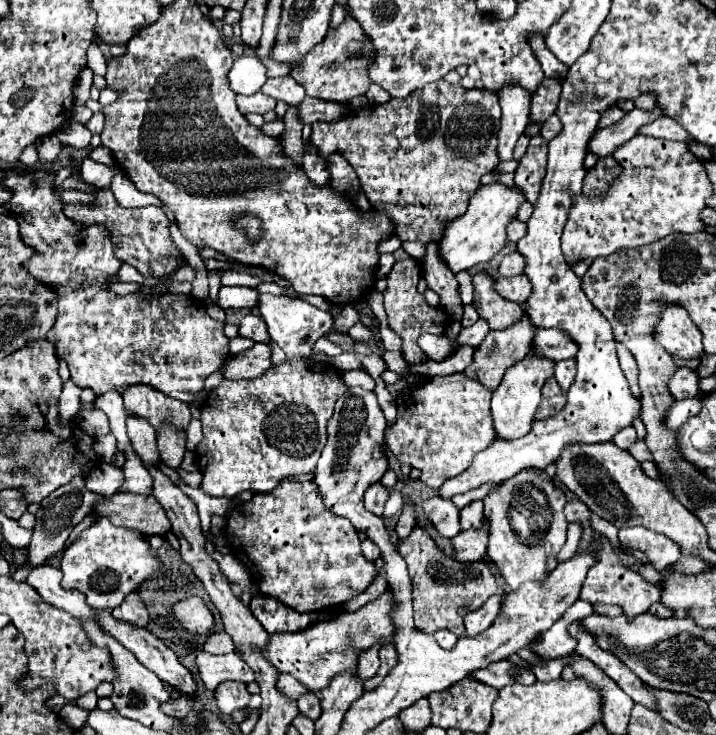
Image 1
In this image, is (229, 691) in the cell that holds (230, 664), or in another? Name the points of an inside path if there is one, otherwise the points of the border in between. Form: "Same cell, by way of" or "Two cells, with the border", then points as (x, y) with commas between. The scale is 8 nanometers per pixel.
Two cells, with the border (215, 690), (220, 684), (223, 684), (227, 681), (238, 681), (241, 683), (247, 683)

